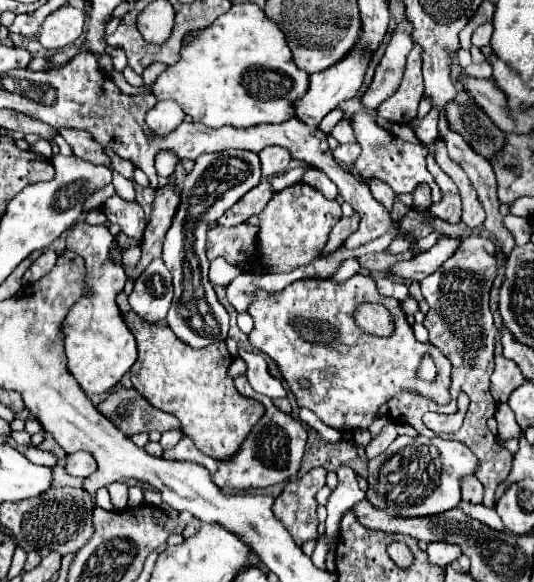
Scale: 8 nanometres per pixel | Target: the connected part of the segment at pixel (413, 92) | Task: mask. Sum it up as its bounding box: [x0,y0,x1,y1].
[377,46,423,124]

